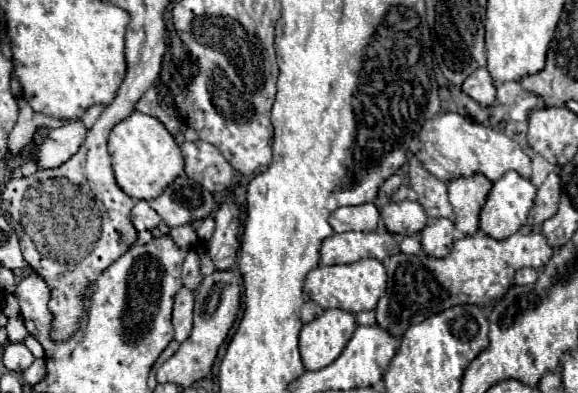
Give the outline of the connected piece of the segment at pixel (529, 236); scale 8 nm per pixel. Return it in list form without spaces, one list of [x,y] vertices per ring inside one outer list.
[[[478,231],[474,237],[454,241],[450,255],[436,259],[424,253],[392,255],[388,261],[388,289],[376,305],[376,319],[382,329],[394,337],[402,337],[410,325],[422,323],[426,317],[442,313],[456,305],[490,305],[500,301],[514,283],[514,273],[522,267],[542,269],[548,265],[552,249],[542,233],[514,233],[508,239],[492,239]]]

